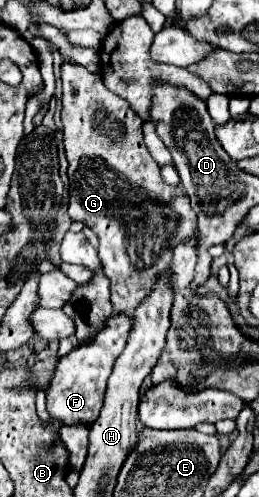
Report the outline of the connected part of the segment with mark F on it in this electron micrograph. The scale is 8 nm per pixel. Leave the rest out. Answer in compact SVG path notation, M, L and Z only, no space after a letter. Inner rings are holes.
M111 313L105 319L105 327L99 329L91 341L75 347L69 355L57 361L55 377L51 381L51 387L47 389L47 411L51 413L53 419L61 421L63 425L95 423L103 407L103 393L107 387L107 379L111 375L111 367L125 347L129 329L131 329L129 315Z

